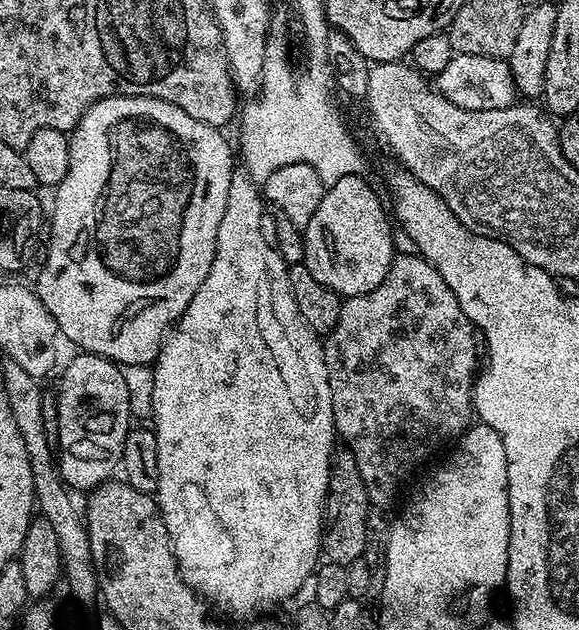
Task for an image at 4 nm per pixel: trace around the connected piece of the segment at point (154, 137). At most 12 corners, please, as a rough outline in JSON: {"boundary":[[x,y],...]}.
{"boundary":[[152,95],[69,132],[37,292],[154,364],[211,268],[224,132]]}

